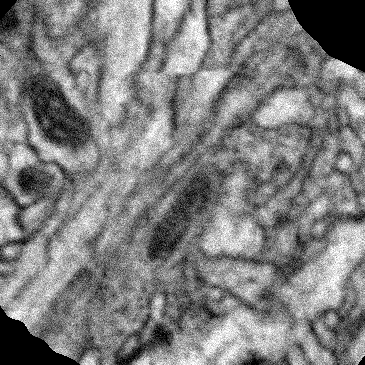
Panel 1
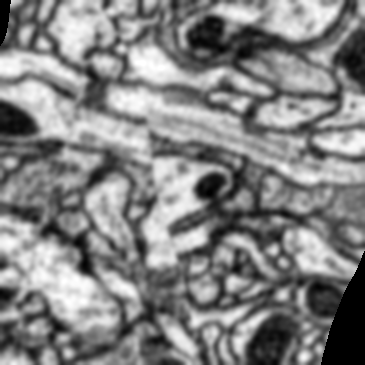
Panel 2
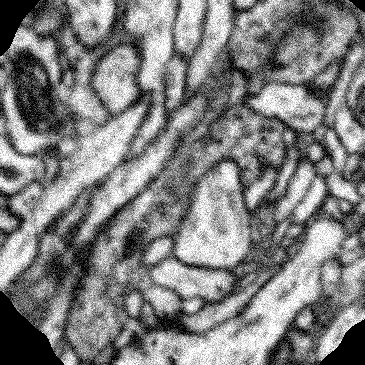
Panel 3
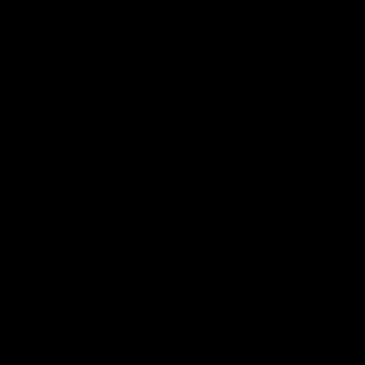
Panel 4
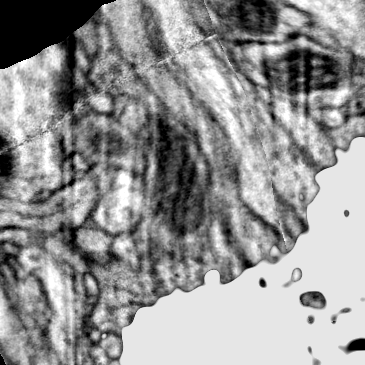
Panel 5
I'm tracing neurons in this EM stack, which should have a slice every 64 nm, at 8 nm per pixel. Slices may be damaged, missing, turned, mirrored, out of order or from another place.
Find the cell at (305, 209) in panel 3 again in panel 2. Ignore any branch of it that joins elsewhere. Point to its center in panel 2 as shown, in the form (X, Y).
(234, 283)

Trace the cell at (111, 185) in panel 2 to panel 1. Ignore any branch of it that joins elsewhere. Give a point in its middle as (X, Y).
(247, 279)

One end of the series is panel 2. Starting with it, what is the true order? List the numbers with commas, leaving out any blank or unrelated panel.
2, 3, 1, 5

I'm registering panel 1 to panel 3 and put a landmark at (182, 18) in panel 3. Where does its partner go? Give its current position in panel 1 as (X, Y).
(158, 19)

